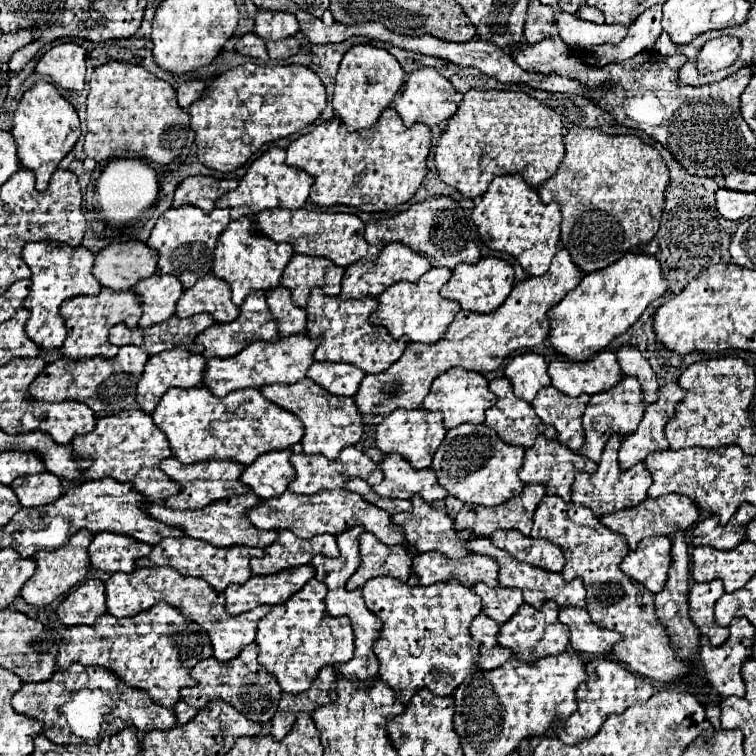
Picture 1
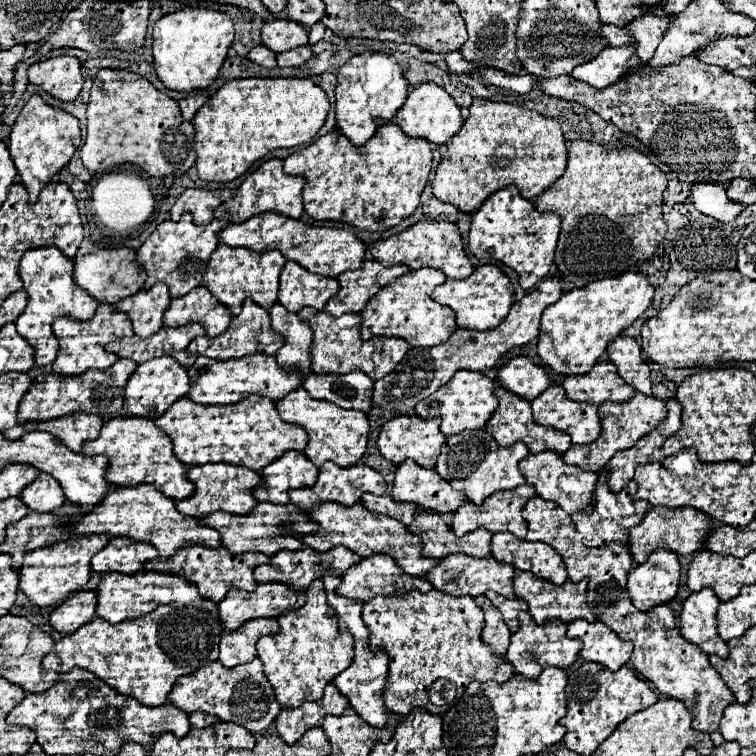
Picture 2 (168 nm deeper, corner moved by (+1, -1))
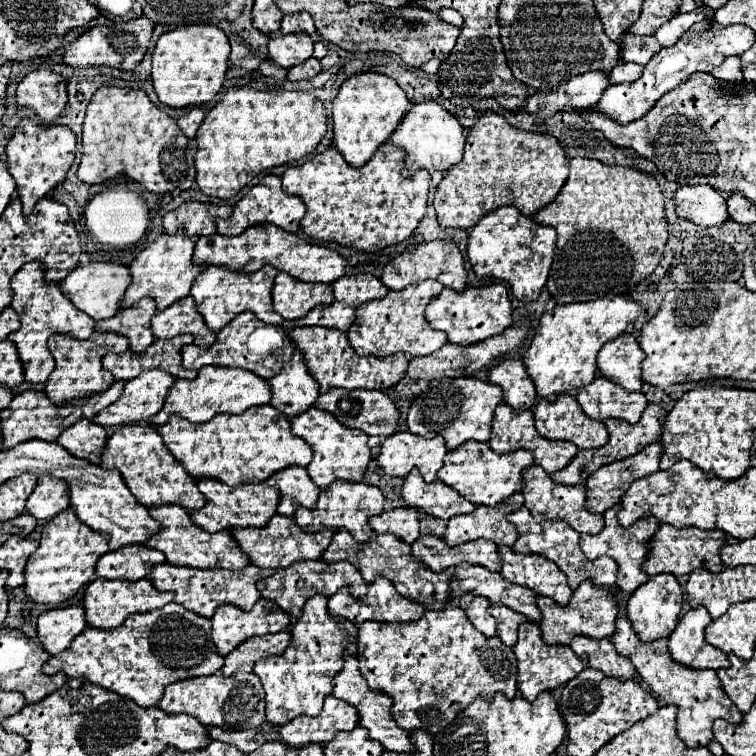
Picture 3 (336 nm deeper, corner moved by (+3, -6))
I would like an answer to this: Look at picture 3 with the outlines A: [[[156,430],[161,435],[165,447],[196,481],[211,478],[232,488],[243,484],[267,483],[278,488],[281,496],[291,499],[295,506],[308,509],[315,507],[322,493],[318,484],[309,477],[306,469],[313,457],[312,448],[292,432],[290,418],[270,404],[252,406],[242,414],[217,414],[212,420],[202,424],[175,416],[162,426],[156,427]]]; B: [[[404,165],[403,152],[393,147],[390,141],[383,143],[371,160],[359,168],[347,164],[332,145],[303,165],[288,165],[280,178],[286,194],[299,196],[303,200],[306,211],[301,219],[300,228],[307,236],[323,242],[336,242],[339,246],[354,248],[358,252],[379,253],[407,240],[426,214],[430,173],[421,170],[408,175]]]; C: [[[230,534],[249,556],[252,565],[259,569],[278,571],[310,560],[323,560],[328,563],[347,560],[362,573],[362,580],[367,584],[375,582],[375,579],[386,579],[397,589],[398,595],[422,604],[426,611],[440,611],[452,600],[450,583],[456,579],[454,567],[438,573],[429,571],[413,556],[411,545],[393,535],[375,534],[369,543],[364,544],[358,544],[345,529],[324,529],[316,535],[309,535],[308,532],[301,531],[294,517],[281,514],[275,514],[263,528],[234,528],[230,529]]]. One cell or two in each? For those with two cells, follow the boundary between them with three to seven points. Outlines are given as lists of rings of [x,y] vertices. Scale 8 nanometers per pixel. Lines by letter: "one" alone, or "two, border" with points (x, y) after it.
A: two, border (305, 468), (302, 466), (285, 467), (272, 474), (266, 482)
B: one
C: two, border (337, 530), (332, 535), (331, 542), (321, 556), (322, 559)

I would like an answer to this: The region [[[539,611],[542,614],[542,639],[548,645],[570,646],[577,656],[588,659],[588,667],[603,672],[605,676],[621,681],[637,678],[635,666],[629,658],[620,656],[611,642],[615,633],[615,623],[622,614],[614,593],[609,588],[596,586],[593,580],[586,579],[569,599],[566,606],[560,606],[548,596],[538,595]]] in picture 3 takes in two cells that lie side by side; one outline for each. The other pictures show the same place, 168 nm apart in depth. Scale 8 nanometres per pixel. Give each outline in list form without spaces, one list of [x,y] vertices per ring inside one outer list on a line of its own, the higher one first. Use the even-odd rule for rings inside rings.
[[[586,579],[569,599],[566,606],[560,606],[548,596],[538,595],[539,611],[542,614],[542,639],[548,645],[570,646],[575,636],[587,636],[589,639],[611,639],[615,633],[615,623],[618,615],[622,614],[614,593],[609,588],[596,586],[593,580]]]
[[[575,636],[570,647],[577,656],[588,659],[588,667],[603,672],[605,676],[621,681],[637,678],[635,666],[629,658],[619,655],[611,639]]]

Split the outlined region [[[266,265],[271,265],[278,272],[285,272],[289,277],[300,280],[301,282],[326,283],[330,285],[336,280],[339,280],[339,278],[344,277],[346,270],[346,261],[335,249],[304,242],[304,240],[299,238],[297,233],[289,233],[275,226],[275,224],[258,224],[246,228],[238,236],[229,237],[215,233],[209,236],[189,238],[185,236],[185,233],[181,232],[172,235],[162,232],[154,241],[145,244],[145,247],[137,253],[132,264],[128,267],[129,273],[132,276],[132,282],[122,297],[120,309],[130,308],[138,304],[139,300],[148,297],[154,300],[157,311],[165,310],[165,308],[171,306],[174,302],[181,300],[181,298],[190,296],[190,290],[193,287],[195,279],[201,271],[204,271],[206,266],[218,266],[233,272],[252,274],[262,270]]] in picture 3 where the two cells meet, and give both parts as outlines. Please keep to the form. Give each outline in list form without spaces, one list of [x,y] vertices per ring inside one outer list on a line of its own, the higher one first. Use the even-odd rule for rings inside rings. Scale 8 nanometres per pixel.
[[[264,223],[246,228],[238,236],[222,236],[215,233],[201,236],[196,240],[193,264],[218,266],[229,271],[252,274],[271,265],[278,272],[285,272],[289,277],[306,283],[326,283],[332,285],[344,277],[346,261],[335,249],[323,245],[304,242],[296,234],[289,233],[275,224]]]
[[[162,232],[154,241],[145,244],[128,267],[132,282],[122,297],[120,309],[130,308],[138,304],[139,300],[148,297],[154,300],[157,311],[160,311],[178,302],[181,298],[190,296],[195,279],[205,269],[203,265],[193,264],[197,239],[198,237],[189,238],[181,232],[172,235]]]

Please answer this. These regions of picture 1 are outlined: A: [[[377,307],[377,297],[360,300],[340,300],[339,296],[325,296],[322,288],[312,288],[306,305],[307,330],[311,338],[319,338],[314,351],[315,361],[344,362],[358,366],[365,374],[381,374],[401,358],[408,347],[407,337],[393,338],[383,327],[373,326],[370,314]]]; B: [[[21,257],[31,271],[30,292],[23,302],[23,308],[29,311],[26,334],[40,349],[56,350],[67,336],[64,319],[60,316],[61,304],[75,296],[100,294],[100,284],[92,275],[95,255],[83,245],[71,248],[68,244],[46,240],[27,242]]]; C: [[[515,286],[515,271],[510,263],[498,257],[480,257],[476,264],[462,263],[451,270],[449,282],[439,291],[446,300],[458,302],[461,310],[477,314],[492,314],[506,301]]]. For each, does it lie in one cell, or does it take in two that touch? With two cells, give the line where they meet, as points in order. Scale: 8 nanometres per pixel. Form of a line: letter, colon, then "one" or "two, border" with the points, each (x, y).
A: one
B: one
C: one

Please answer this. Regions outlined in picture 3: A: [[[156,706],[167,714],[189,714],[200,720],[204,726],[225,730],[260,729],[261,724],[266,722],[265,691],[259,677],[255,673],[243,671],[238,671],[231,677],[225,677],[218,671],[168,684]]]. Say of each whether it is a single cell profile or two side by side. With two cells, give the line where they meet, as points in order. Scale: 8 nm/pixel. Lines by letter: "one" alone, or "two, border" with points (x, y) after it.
A: one

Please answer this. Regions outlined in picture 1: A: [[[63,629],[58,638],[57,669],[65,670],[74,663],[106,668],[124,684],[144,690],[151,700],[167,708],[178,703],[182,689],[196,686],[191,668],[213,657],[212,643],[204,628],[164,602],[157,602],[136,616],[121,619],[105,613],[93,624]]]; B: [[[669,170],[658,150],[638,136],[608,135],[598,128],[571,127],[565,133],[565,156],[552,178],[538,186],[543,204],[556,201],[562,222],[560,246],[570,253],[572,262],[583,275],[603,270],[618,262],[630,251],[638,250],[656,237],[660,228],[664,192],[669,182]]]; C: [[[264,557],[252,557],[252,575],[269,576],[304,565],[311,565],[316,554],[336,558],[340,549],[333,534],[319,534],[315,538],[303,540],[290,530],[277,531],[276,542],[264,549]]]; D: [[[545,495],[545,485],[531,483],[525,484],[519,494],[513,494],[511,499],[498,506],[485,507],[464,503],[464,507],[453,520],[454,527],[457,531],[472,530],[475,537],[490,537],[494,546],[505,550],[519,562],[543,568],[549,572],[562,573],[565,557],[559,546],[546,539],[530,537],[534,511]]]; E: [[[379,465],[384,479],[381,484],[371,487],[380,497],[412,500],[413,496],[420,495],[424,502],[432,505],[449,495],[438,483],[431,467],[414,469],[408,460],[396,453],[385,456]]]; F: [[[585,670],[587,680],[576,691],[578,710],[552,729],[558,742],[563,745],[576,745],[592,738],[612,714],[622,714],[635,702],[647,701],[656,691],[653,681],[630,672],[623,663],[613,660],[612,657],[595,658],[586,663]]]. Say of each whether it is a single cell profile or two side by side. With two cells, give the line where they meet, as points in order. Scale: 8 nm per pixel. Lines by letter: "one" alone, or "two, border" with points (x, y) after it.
A: one
B: one
C: one
D: two, border (488, 536), (498, 529), (518, 529), (529, 537)
E: one
F: one

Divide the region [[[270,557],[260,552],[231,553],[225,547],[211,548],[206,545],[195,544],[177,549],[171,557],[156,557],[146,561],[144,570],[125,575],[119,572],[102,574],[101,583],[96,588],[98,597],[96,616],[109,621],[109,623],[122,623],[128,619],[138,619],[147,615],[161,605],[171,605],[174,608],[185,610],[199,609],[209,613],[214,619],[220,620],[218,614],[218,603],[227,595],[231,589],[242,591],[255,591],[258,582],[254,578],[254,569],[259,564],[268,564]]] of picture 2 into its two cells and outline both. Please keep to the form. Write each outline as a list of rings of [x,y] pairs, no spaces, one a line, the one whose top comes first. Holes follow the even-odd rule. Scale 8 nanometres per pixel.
[[[195,544],[177,549],[171,557],[156,557],[146,561],[144,570],[180,575],[188,582],[197,586],[199,595],[219,603],[231,589],[255,591],[258,582],[254,578],[254,569],[259,564],[268,564],[270,557],[260,552],[231,553],[225,547],[211,548],[206,545]]]
[[[149,570],[138,571],[134,575],[125,575],[119,572],[102,575],[101,583],[96,588],[98,597],[96,616],[109,621],[109,623],[116,624],[128,619],[138,619],[161,605],[171,605],[171,607],[185,610],[203,610],[214,619],[220,620],[218,604],[199,595],[197,586],[180,575]]]

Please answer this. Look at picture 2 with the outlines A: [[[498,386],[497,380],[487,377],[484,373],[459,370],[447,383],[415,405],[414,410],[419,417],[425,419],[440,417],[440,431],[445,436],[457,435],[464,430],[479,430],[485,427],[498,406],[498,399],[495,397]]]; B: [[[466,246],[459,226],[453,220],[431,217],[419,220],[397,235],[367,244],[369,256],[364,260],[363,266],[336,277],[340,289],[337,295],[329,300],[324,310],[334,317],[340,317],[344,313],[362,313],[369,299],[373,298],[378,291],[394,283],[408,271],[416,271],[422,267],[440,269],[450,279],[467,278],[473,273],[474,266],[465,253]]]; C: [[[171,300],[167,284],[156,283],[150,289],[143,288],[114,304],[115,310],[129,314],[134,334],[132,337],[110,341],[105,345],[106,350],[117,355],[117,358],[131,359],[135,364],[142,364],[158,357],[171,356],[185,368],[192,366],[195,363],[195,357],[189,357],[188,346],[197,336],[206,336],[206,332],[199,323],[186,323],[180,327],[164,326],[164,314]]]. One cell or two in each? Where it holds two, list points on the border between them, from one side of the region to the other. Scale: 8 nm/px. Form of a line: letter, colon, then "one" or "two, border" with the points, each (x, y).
A: one
B: two, border (368, 256), (373, 257), (384, 265), (404, 263), (409, 270)
C: two, border (164, 326), (149, 336), (141, 337), (136, 336), (134, 333)

